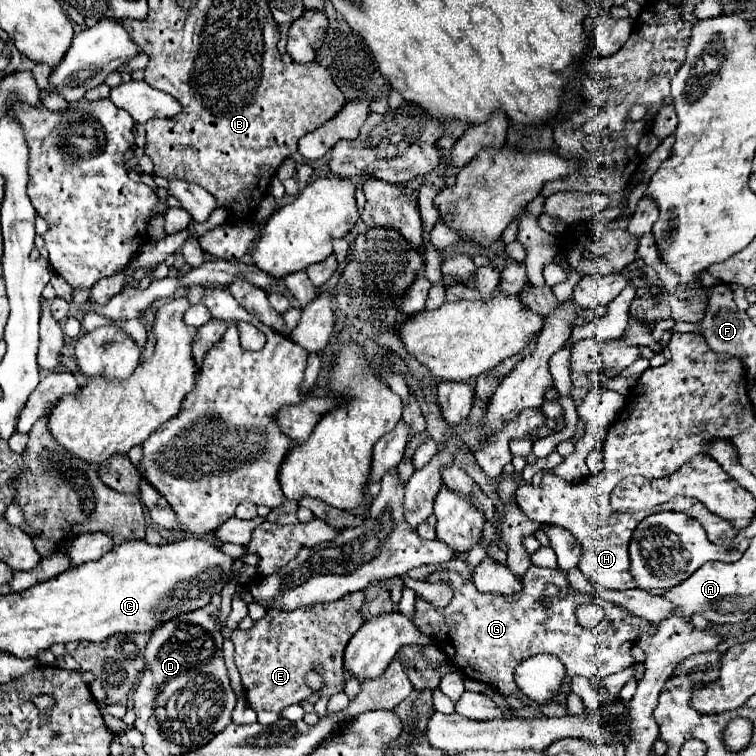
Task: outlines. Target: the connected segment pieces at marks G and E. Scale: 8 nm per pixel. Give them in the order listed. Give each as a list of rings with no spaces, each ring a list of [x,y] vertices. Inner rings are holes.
[[[532,566],[532,570],[528,570],[522,578],[522,584],[524,588],[514,594],[514,596],[500,596],[500,594],[482,594],[476,590],[476,586],[470,582],[470,580],[464,580],[458,572],[452,572],[452,570],[436,570],[432,572],[426,582],[436,582],[436,580],[448,580],[454,588],[454,598],[452,602],[446,606],[446,608],[434,608],[430,602],[426,602],[422,596],[416,596],[416,610],[414,610],[414,616],[412,616],[412,624],[426,636],[432,636],[434,638],[434,646],[440,646],[440,650],[444,650],[448,662],[452,666],[456,666],[464,676],[468,676],[470,680],[476,680],[476,682],[484,682],[484,684],[490,684],[490,686],[496,686],[500,688],[504,694],[516,694],[524,706],[540,708],[544,712],[544,716],[564,716],[568,714],[566,712],[566,696],[570,694],[570,680],[572,676],[586,676],[592,680],[595,689],[598,690],[598,686],[604,684],[604,678],[614,674],[614,672],[620,672],[628,666],[634,664],[634,658],[630,654],[630,648],[636,644],[638,636],[644,634],[644,632],[652,632],[652,626],[650,622],[644,622],[642,618],[630,614],[628,610],[616,606],[616,604],[610,604],[610,602],[604,602],[604,600],[598,600],[598,598],[592,598],[588,594],[570,594],[568,592],[568,580],[566,580],[566,574],[560,572],[558,568],[556,570],[550,570],[550,568],[538,568],[538,566]],[[546,582],[552,582],[556,584],[558,588],[564,588],[568,592],[566,598],[544,598],[542,590],[546,586]],[[586,602],[596,602],[602,606],[602,610],[606,610],[604,614],[604,620],[594,626],[594,628],[584,628],[578,624],[576,620],[576,606],[578,604],[586,604]],[[534,654],[554,654],[560,658],[560,662],[566,666],[566,678],[558,690],[558,694],[554,696],[554,702],[546,702],[546,704],[536,704],[528,697],[526,697],[516,686],[514,682],[514,668],[524,660],[524,658],[530,658]]]
[[[364,592],[348,594],[340,602],[316,604],[298,608],[294,612],[268,610],[268,616],[258,620],[250,630],[234,630],[232,642],[236,646],[236,666],[246,688],[246,698],[252,710],[280,712],[284,706],[310,698],[312,690],[304,682],[304,674],[316,662],[324,666],[324,688],[320,696],[332,696],[344,688],[344,648],[354,632],[362,626]]]

